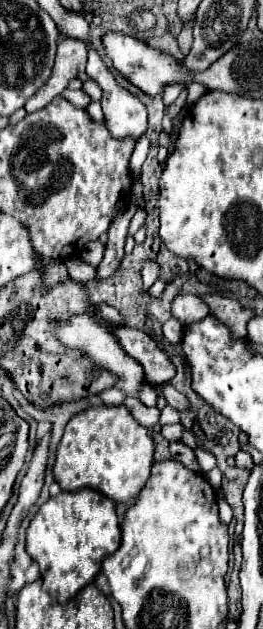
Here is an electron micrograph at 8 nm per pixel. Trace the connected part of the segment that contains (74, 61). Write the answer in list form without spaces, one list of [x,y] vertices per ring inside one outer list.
[[[63,38],[57,46],[55,66],[51,72],[51,78],[37,90],[27,102],[25,110],[35,112],[39,108],[45,108],[53,98],[61,96],[67,84],[79,76],[79,72],[85,72],[87,52],[83,50],[83,42],[75,42],[71,38]]]

